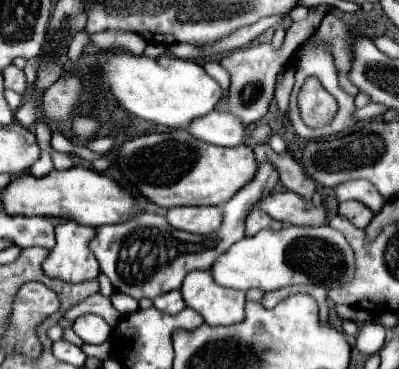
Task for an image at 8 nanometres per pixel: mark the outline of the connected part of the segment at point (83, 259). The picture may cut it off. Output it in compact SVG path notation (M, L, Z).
M66 220L56 226L56 246L42 264L44 274L50 278L78 284L100 274L98 260L88 248L88 242L94 236L94 228L80 226L72 220Z

